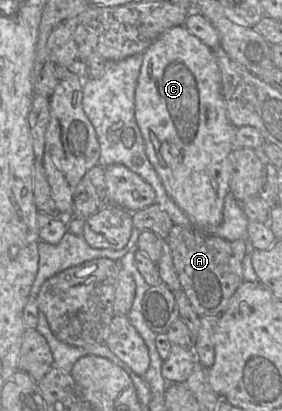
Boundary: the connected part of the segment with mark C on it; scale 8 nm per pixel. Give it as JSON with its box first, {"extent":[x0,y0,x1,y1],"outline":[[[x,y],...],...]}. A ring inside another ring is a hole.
{"extent":[135,26,236,231],"outline":[[[184,26],[166,30],[142,54],[135,119],[147,157],[171,199],[200,231],[223,220],[236,127],[230,122],[214,52]]]}

